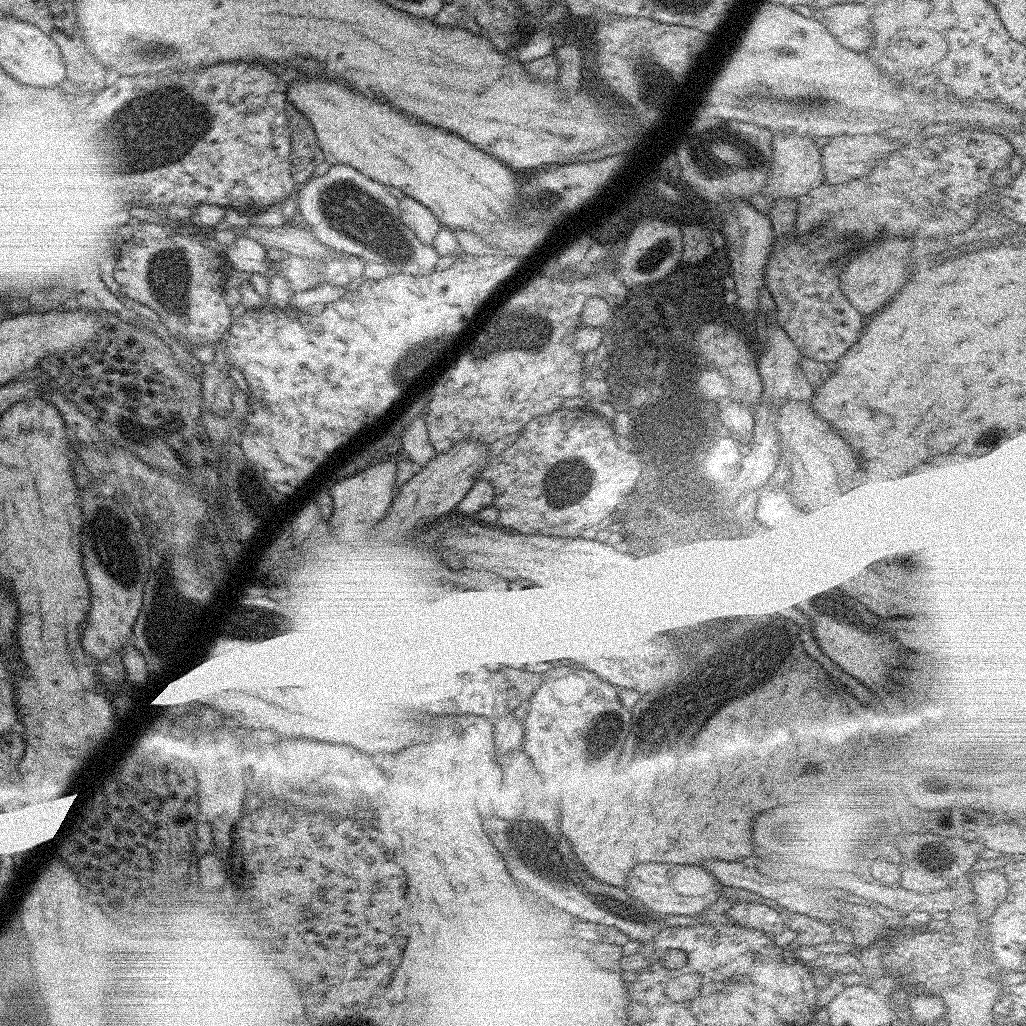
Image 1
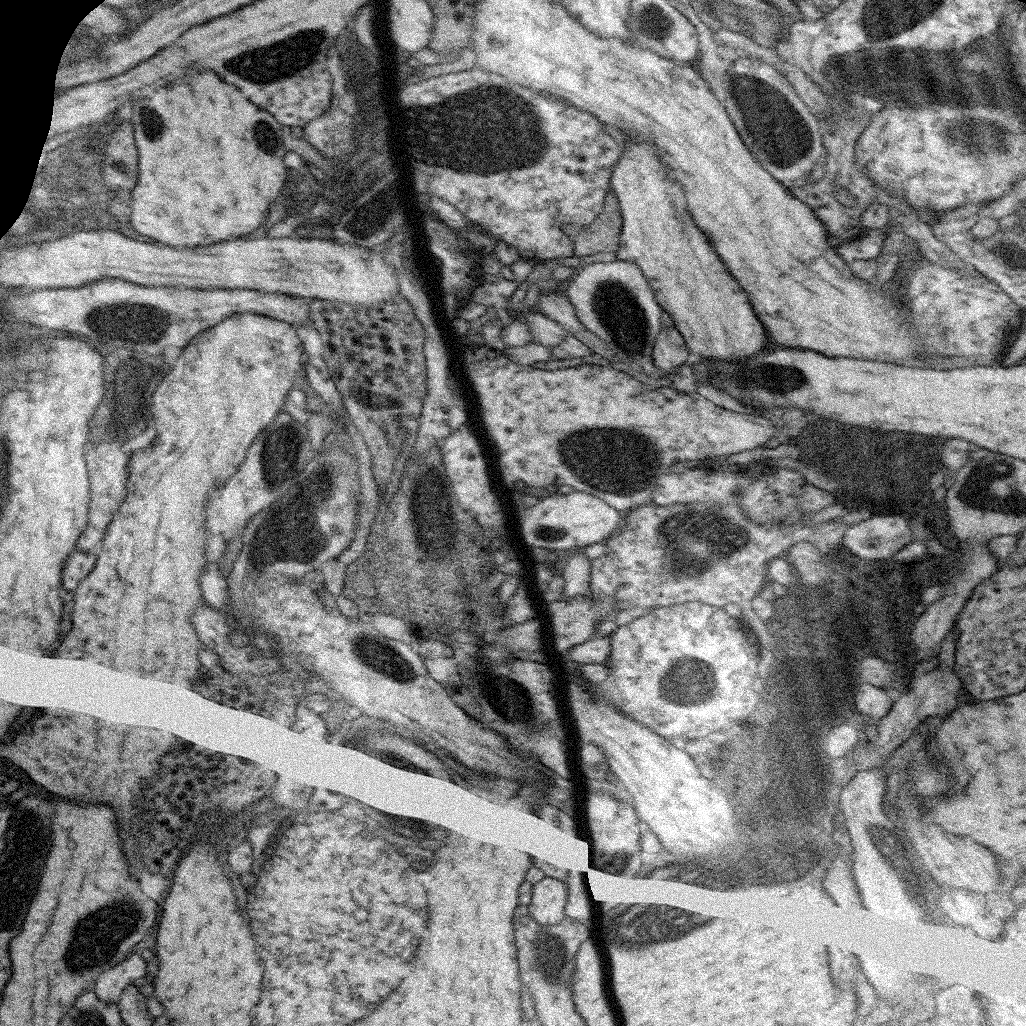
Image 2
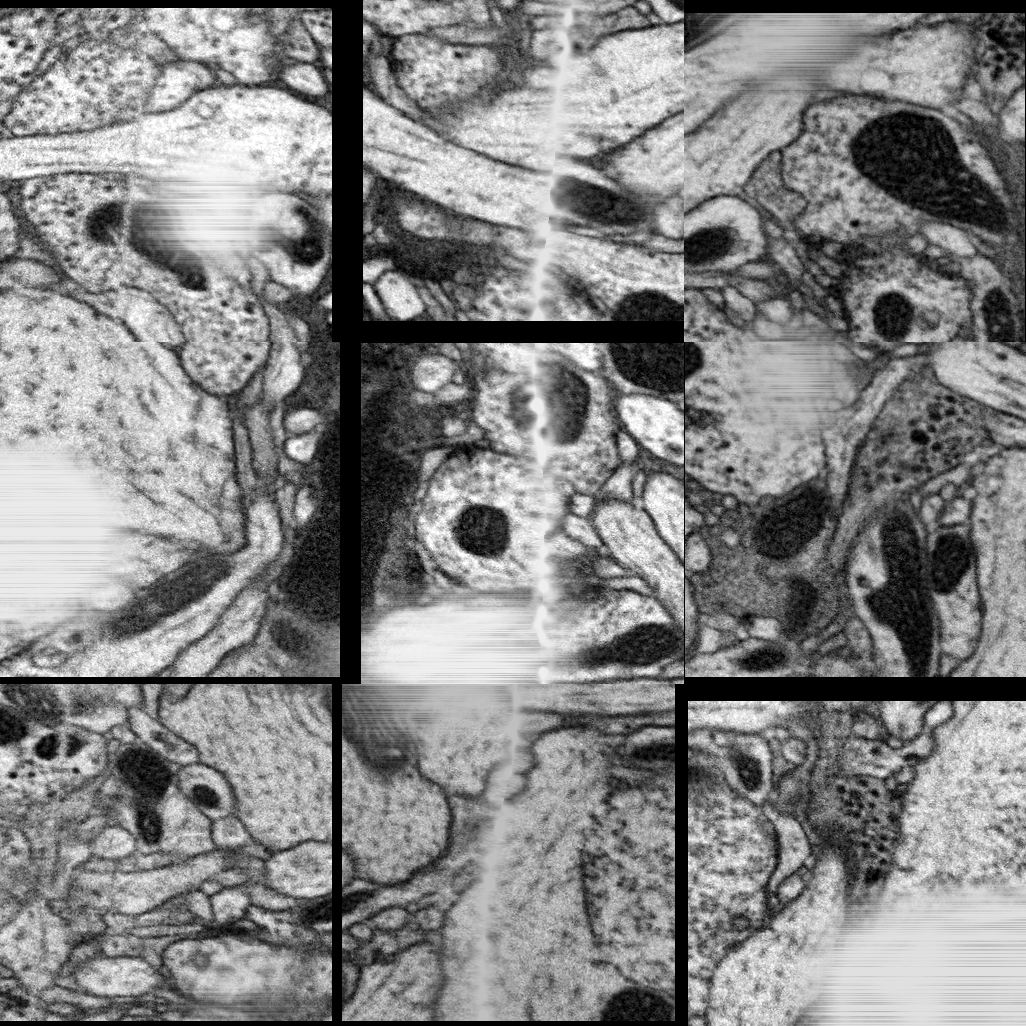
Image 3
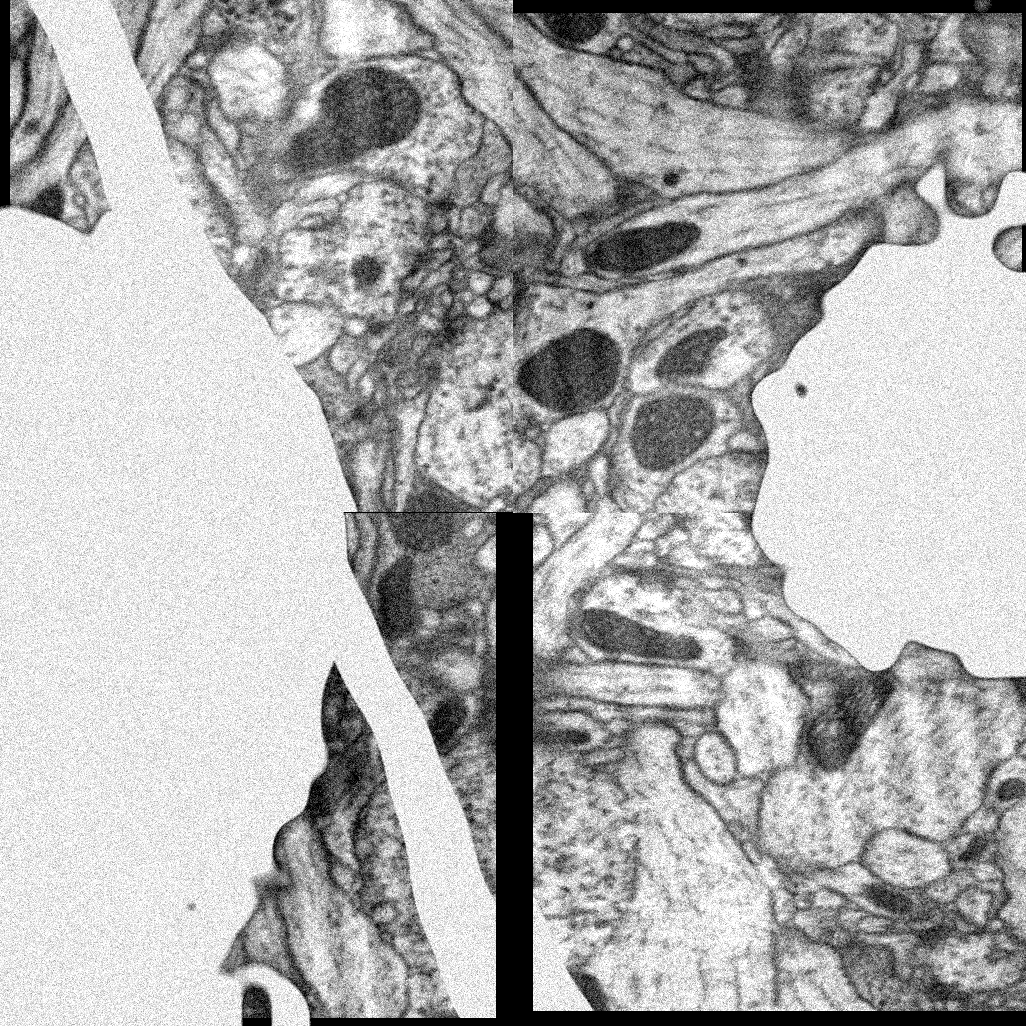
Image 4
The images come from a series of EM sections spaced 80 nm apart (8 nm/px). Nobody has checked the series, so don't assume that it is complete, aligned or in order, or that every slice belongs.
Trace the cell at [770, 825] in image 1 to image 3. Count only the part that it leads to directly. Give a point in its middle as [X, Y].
[206, 786]

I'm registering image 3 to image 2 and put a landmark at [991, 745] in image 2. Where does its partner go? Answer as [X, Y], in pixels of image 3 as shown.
[180, 432]

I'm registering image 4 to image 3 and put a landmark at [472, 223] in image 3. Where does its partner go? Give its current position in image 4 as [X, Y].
[769, 252]

